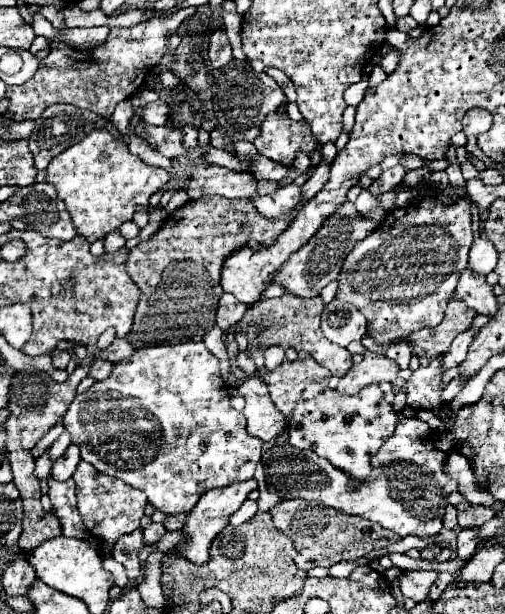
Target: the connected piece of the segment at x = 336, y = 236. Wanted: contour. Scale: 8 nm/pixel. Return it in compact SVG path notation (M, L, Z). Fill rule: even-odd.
M345 202L341 206L341 210L337 214L333 214L333 218L329 218L321 230L297 252L293 252L287 260L287 264L283 264L277 272L273 282L283 286L287 290L287 294L291 296L299 296L299 298L315 298L321 294L321 290L333 282L339 272L341 272L341 264L345 260L345 256L351 252L351 248L363 240L365 236L369 236L379 224L359 218L357 216L357 208L353 202Z

